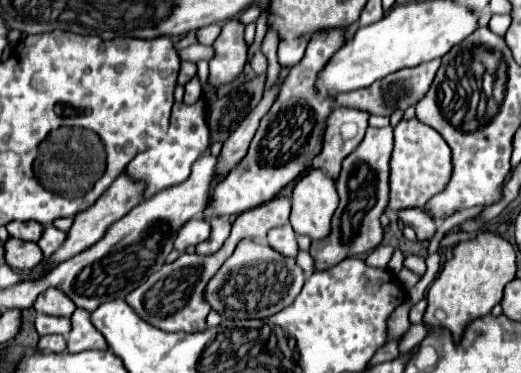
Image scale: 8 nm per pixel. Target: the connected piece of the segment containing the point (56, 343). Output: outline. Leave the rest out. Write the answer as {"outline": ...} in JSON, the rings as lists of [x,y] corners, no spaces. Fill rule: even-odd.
{"outline":[[[44,335],[38,341],[38,349],[44,353],[64,353],[66,351],[66,339],[62,335]]]}

